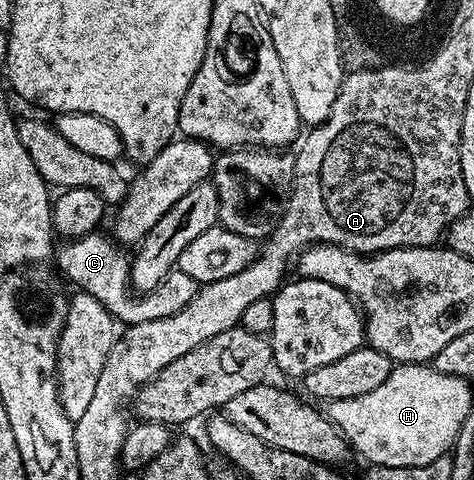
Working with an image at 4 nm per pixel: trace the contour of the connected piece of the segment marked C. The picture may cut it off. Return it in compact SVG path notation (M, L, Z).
M96 233L64 242L58 248L57 259L59 255L60 268L58 267L58 270L61 272L62 278L68 284L71 282L72 288L89 293L89 297L97 297L97 301L101 301L101 305L105 305L105 309L111 314L112 319L120 324L130 325L141 321L161 321L161 317L173 317L173 313L181 313L181 309L185 305L189 305L189 301L193 301L193 297L199 292L201 284L193 281L193 277L189 277L189 273L176 269L165 277L165 281L161 281L161 285L157 285L157 289L146 293L133 293L131 264L128 256L119 255L119 251L121 251L120 244L116 243L114 238L107 236L106 239L103 233Z

